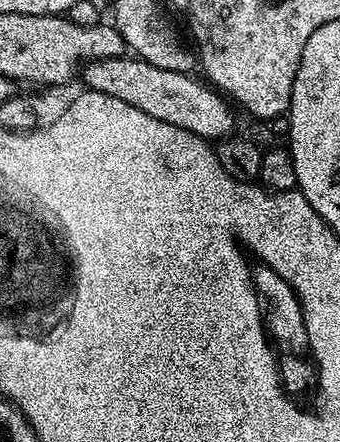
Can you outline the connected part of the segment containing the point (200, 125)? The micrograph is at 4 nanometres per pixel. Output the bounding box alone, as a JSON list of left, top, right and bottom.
[83,56,234,140]

